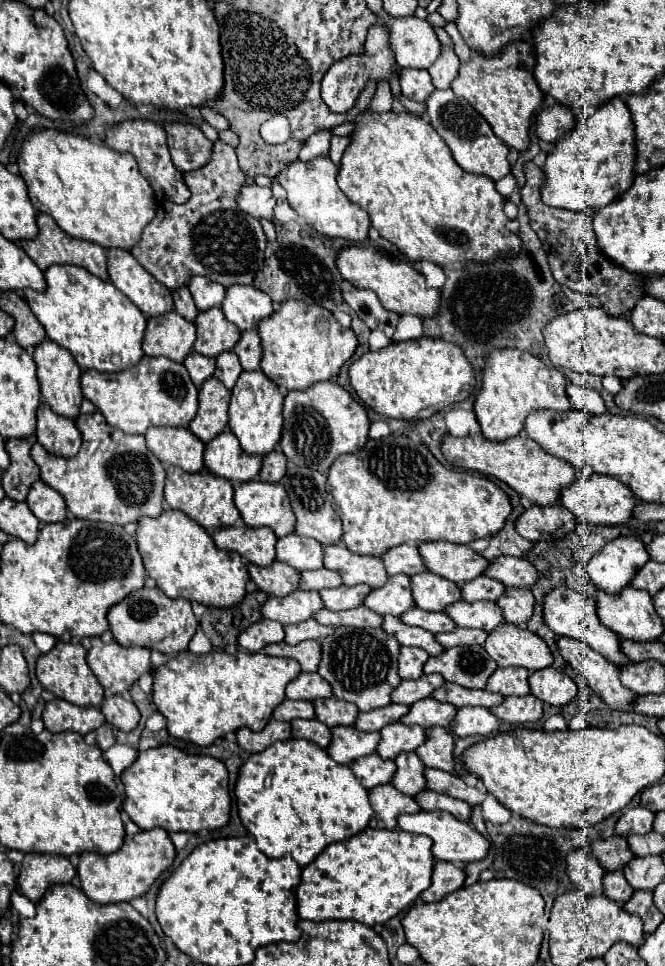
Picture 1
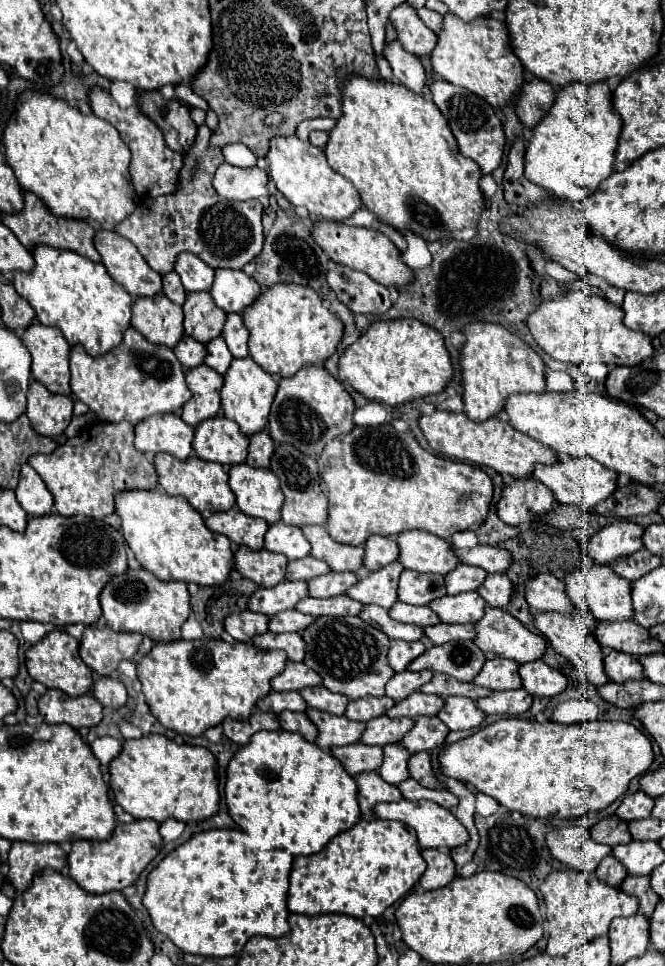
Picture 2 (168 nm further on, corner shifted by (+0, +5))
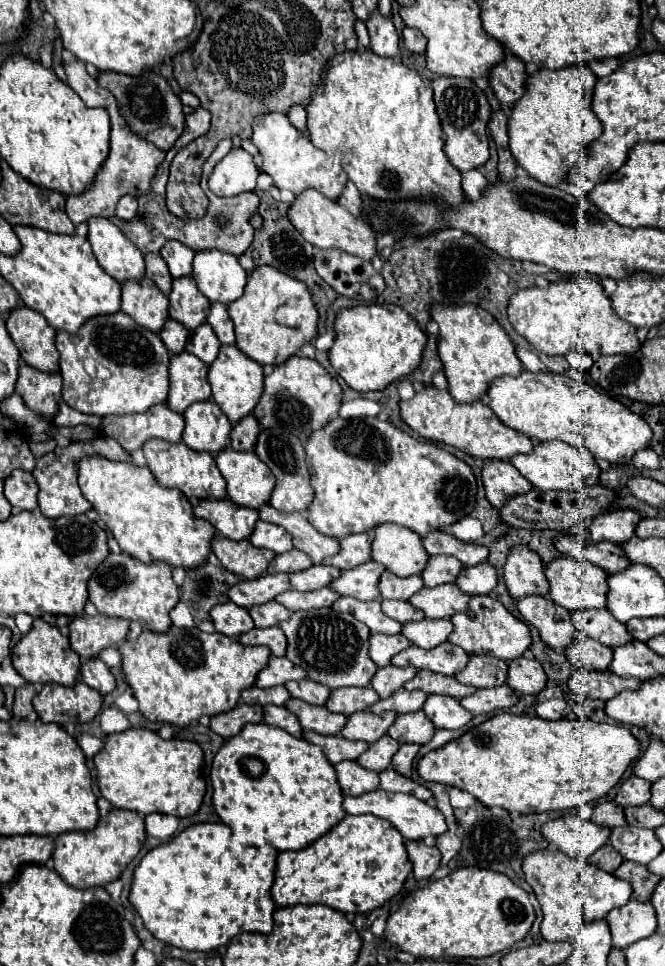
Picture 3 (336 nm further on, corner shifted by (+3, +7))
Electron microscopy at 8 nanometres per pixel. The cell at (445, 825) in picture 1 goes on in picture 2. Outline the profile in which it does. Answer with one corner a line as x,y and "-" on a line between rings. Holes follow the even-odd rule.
401,799
401,801
395,801
395,803
377,803
373,807
373,813
379,819
395,819
395,821
401,821
407,827
415,829
419,847
423,847
423,849
427,849
427,847
431,847
431,849
439,849
439,847
453,849
453,847
463,845
469,839
467,829
459,823
459,819
451,811
447,811
445,807
439,807
437,803
427,803
427,801
415,803
415,801

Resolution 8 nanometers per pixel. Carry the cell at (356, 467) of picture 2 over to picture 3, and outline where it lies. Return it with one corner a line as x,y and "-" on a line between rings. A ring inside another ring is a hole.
378,417
332,419
306,441
306,463
314,487
308,519
320,533
334,539
370,531
382,523
396,523
424,535
460,521
476,505
478,483
462,459
434,443
416,441

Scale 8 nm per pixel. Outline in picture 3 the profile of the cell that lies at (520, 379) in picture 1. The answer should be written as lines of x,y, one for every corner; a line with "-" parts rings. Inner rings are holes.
432,305
432,319
440,325
438,355
444,363
448,391
456,403
474,403
486,395
488,385
496,377
516,377
524,371
524,365
516,355
514,341
500,327
500,323
478,305
460,305
448,309
442,305

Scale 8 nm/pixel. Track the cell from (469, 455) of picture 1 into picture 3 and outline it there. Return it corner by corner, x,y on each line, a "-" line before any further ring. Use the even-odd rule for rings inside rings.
424,387
412,399
400,401
400,415
410,425
410,429
414,429
420,437
434,441
434,443
452,445
472,457
508,461
514,455
532,453
532,449
534,449
534,443
528,437
506,427
496,417
496,413
492,413
492,409
488,405
484,405
482,401
458,405
450,397
448,391
440,391
436,387

